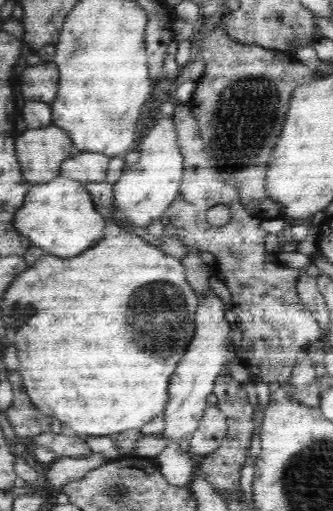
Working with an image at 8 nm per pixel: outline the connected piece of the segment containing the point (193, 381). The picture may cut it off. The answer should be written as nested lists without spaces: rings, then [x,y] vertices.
[[[212,291],[207,297],[198,299],[196,309],[196,330],[193,341],[187,347],[185,355],[179,360],[173,377],[169,380],[169,399],[164,409],[163,436],[176,442],[189,439],[197,431],[200,419],[209,406],[207,395],[211,395],[215,381],[222,375],[231,361],[229,357],[229,337],[231,324],[225,318],[225,303]]]

